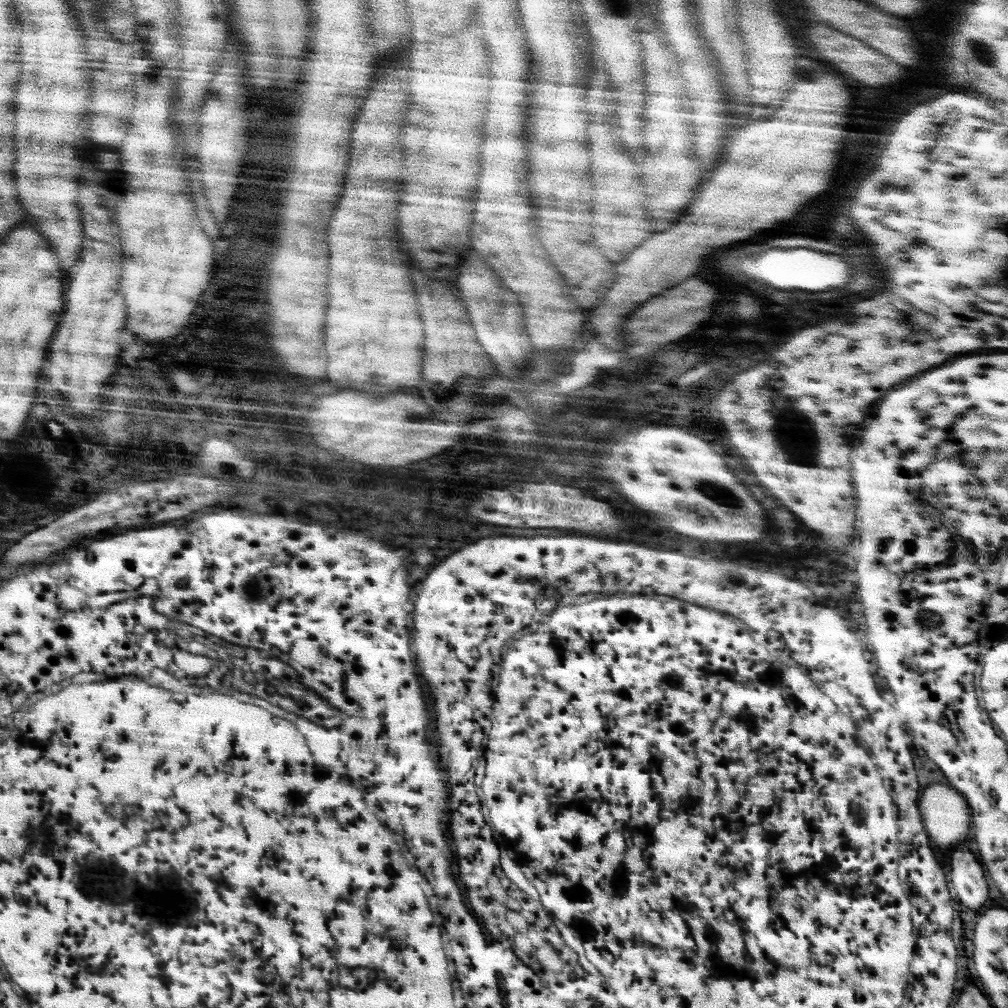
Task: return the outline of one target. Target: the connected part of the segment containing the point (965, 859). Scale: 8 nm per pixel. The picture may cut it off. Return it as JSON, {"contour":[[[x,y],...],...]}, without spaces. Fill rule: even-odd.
{"contour":[[[958,848],[952,856],[950,870],[952,888],[958,894],[958,900],[968,908],[980,908],[988,900],[988,884],[984,870],[976,856],[968,848]]]}

